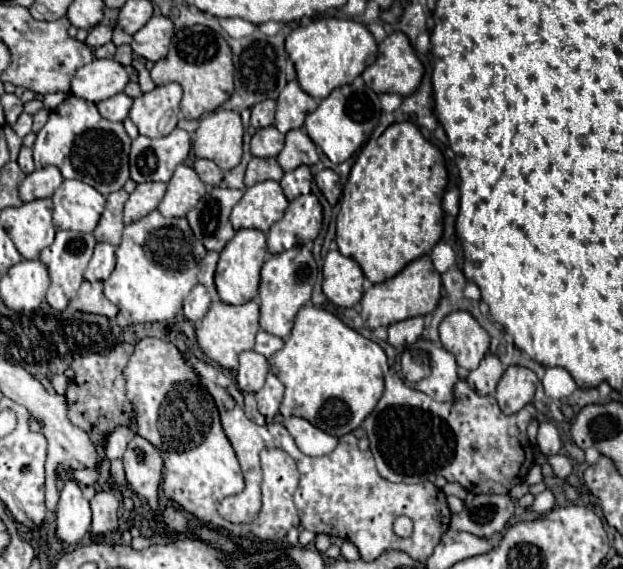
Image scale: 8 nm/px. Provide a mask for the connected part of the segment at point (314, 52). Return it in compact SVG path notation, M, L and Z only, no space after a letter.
M352 18L316 20L308 26L298 26L286 38L286 52L292 58L302 90L314 98L326 98L334 88L352 84L366 66L378 56L378 44L370 30Z

